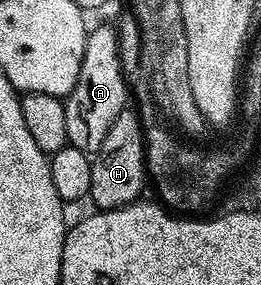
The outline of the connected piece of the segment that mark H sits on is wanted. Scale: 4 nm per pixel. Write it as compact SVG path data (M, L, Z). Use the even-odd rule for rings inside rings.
M126 109L115 117L103 145L92 156L91 189L88 198L93 199L93 207L102 211L114 211L142 198L141 190L147 187L145 169L145 129L141 126L141 116L136 110Z

